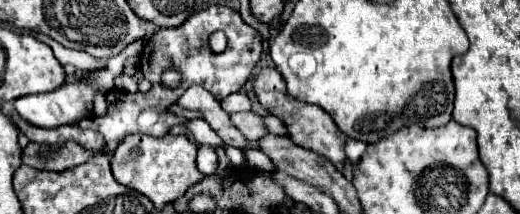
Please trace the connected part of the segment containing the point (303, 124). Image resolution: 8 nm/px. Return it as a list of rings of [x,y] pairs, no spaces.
[[[266,67],[260,71],[260,75],[256,77],[254,81],[254,91],[262,103],[262,107],[266,107],[272,115],[276,115],[278,119],[284,121],[286,129],[290,131],[290,137],[296,145],[300,147],[306,147],[310,151],[316,151],[318,155],[326,157],[328,161],[332,161],[336,165],[338,171],[344,169],[344,141],[346,141],[346,135],[334,125],[334,119],[324,111],[320,109],[318,105],[310,105],[310,103],[302,103],[294,97],[290,97],[288,89],[286,89],[286,81],[284,77],[272,69],[272,67]]]

